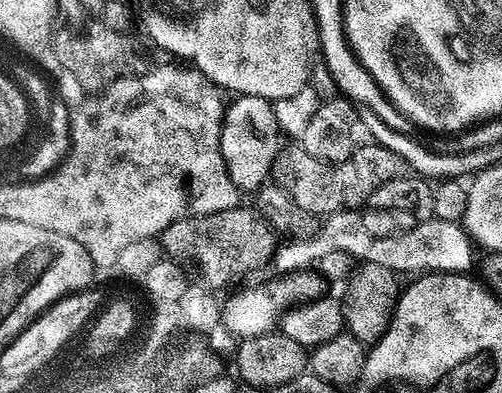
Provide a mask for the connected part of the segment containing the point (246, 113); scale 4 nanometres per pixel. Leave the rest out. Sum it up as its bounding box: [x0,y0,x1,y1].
[222,95,282,195]

